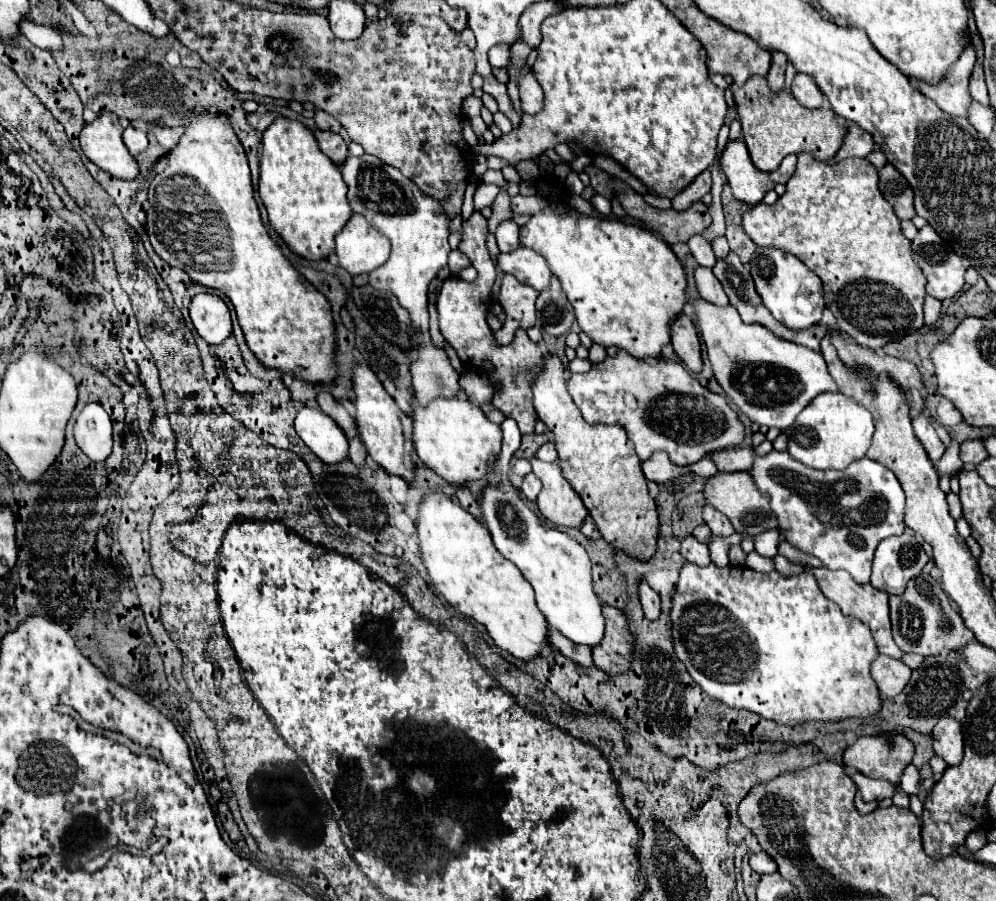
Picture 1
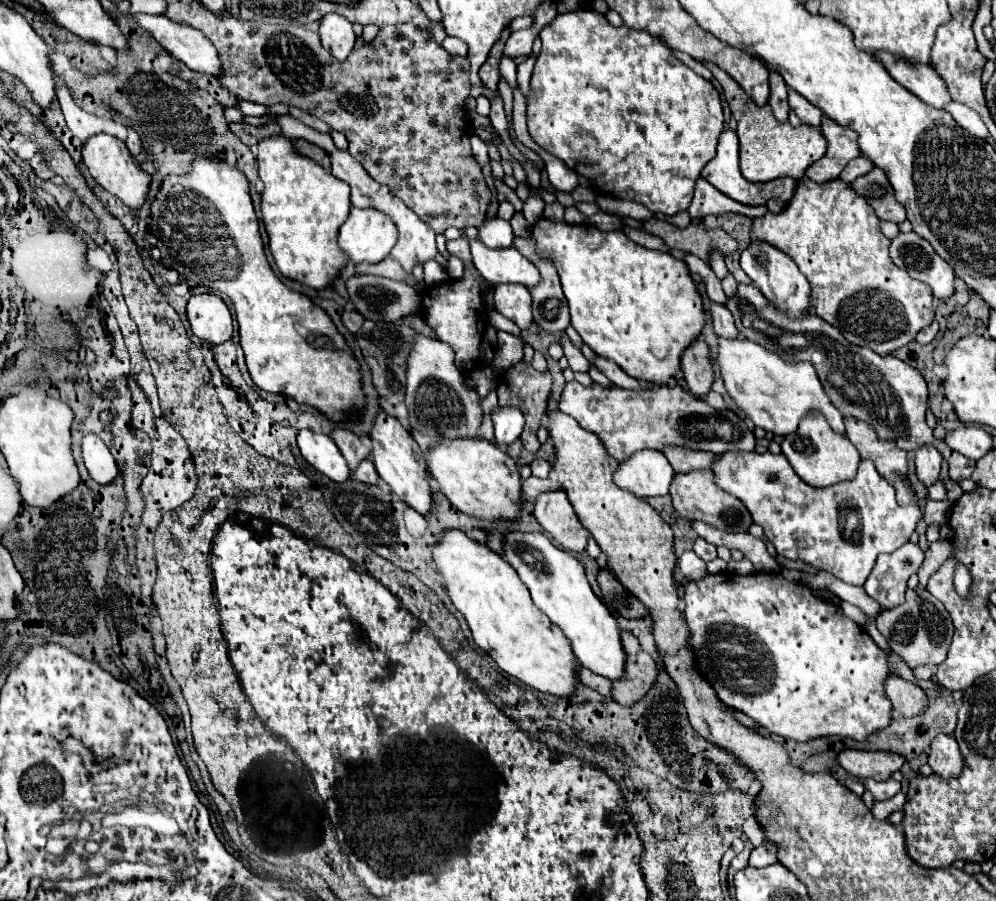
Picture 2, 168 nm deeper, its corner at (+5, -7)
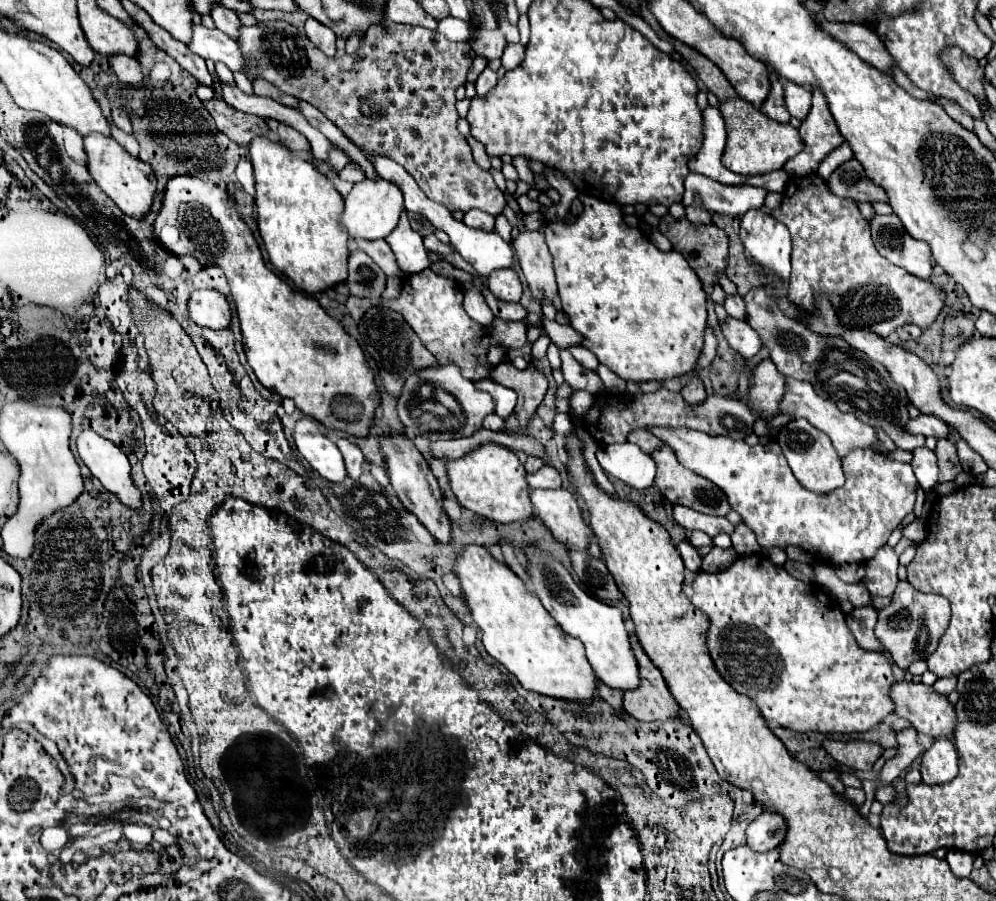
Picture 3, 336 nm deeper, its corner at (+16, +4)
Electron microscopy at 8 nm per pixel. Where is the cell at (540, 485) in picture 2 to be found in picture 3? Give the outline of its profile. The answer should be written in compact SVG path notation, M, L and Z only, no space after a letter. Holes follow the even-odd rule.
M544 465L538 473L530 473L526 479L528 479L528 485L532 489L536 489L536 487L540 487L540 489L560 489L562 487L560 473L550 465Z

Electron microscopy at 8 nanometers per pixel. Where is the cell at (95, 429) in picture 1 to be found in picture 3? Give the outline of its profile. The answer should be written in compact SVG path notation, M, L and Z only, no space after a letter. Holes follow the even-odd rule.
M82 431L76 445L84 465L122 505L134 511L142 509L142 493L130 477L130 463L122 449L94 431Z

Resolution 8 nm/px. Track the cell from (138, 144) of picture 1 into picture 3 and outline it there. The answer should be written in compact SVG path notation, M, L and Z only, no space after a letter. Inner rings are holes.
M112 109L112 121L114 121L114 125L116 125L116 127L120 127L122 131L132 133L130 117L128 117L128 113L126 113L126 111L122 111L122 109Z

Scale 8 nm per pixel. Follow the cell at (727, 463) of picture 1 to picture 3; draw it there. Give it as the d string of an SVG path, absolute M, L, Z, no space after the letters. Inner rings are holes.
M636 429L636 433L630 433L630 435L628 435L628 441L630 441L630 443L636 443L640 449L644 449L644 453L652 453L654 449L658 449L658 447L664 445L658 437L654 437L654 435L652 435L650 431L646 431L646 429Z

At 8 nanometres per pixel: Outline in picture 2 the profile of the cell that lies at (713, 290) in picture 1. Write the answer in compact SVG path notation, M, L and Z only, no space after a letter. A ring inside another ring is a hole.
M711 302L709 314L713 318L713 330L715 330L715 334L729 336L729 338L733 338L733 336L739 334L737 328L735 328L735 324L733 324L733 316L731 316L731 312L725 306Z

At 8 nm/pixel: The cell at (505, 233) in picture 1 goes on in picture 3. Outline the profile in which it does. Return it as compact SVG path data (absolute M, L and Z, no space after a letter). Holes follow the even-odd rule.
M470 209L464 215L462 223L466 223L468 227L474 227L474 229L482 229L482 231L494 231L494 217L480 209Z

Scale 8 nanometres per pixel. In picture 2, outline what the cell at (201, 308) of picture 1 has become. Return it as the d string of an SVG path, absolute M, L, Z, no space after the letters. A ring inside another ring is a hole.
M191 296L187 304L187 320L191 324L193 334L201 340L207 340L211 344L223 344L231 340L233 318L219 296Z

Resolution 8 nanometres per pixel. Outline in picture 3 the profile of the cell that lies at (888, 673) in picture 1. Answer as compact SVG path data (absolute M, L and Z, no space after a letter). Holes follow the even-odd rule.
M902 681L902 683L894 683L892 693L890 693L892 701L896 703L896 713L904 719L910 721L910 725L918 731L918 733L926 733L932 739L954 739L954 729L956 729L956 711L954 705L948 701L946 695L936 693L932 687L924 685L924 683L916 683L916 681Z

